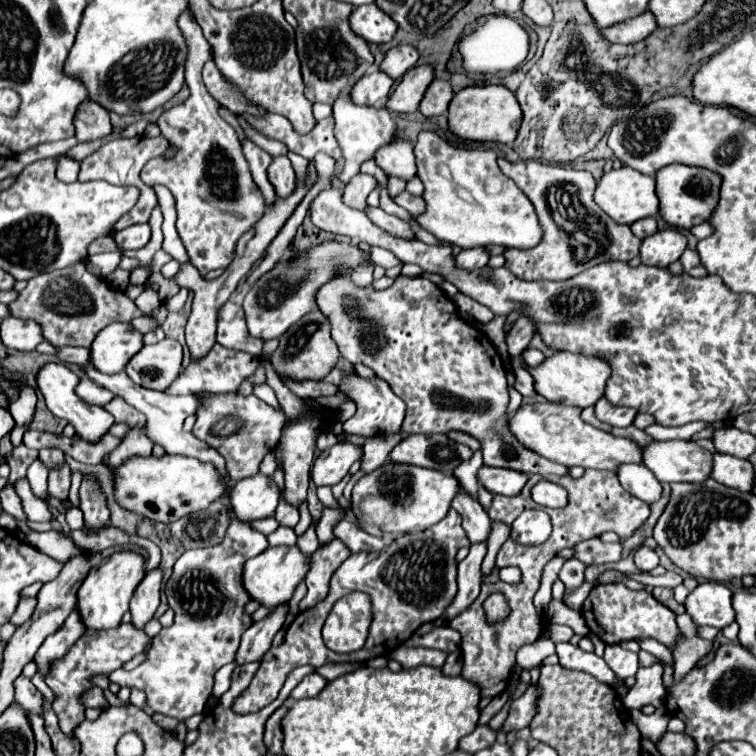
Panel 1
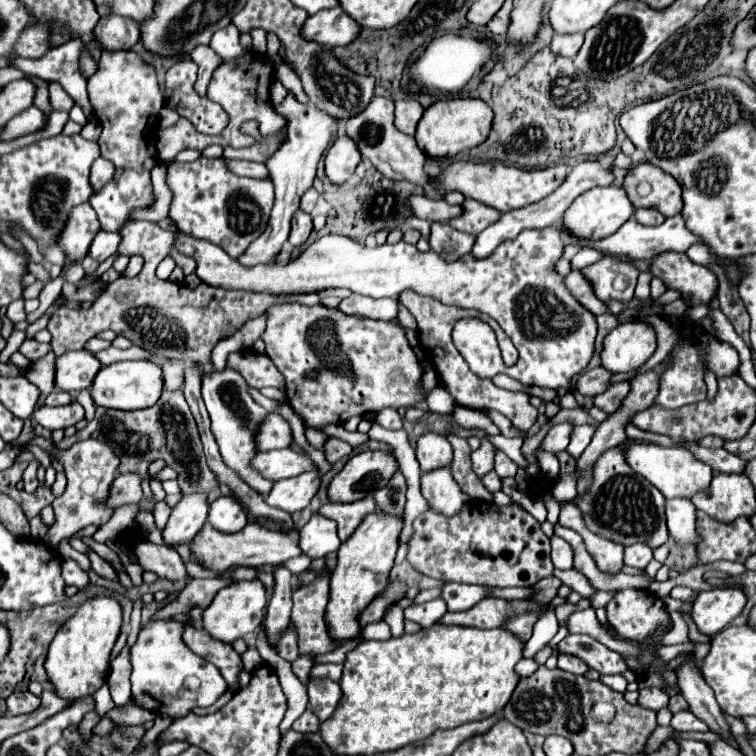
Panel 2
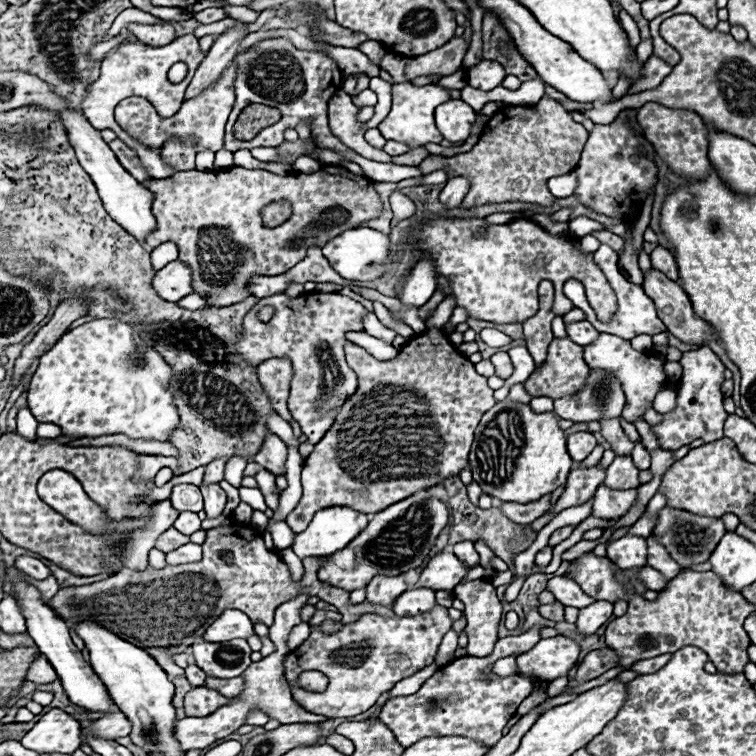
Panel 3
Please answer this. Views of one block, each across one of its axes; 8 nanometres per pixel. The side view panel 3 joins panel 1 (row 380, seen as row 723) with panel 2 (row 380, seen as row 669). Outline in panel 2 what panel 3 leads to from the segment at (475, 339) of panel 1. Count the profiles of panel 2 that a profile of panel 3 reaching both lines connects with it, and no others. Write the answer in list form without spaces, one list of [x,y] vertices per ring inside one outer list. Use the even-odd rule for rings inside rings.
[[[406,290],[400,294],[400,302],[412,312],[412,316],[416,318],[418,322],[418,336],[420,336],[420,344],[432,354],[432,360],[436,364],[436,370],[438,370],[438,378],[440,378],[440,384],[448,388],[448,392],[452,394],[452,398],[456,400],[458,406],[466,406],[466,408],[474,408],[474,410],[498,410],[502,412],[504,416],[508,416],[512,420],[512,424],[518,428],[518,430],[530,430],[532,424],[536,422],[536,416],[538,416],[538,410],[530,406],[528,402],[528,394],[526,392],[508,392],[508,390],[502,390],[498,388],[492,380],[486,380],[486,378],[480,378],[476,376],[466,360],[462,360],[462,354],[454,348],[452,344],[452,326],[464,318],[464,316],[474,316],[474,318],[480,318],[484,322],[490,324],[492,330],[496,330],[496,338],[498,338],[498,344],[500,344],[500,350],[504,352],[504,364],[514,364],[518,360],[518,352],[512,344],[512,340],[508,340],[508,336],[502,332],[502,328],[490,318],[490,316],[484,316],[482,312],[472,312],[472,310],[464,310],[464,308],[456,308],[456,306],[444,306],[436,300],[432,300],[430,296],[420,296],[412,290]]]

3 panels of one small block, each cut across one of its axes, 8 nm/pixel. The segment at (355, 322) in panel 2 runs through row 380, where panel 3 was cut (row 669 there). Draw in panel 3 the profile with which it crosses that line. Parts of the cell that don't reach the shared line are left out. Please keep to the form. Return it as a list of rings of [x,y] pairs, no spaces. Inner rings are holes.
[[[436,604],[430,612],[420,616],[382,618],[376,614],[364,614],[358,622],[344,624],[334,634],[322,634],[320,622],[340,622],[340,618],[340,612],[316,610],[314,618],[310,620],[310,638],[284,660],[286,680],[292,686],[292,698],[304,710],[328,718],[348,718],[366,712],[370,706],[376,704],[378,696],[392,690],[396,682],[400,682],[406,676],[412,676],[424,666],[430,666],[434,662],[442,636],[452,628],[448,608]],[[306,670],[322,672],[328,678],[328,688],[324,692],[310,692],[296,686],[298,676]],[[350,704],[352,714],[344,714],[350,708]]]

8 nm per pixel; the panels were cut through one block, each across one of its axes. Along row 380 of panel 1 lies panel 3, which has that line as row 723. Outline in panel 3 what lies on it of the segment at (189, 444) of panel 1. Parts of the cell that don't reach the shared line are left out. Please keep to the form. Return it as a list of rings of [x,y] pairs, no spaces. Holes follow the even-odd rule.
[[[112,712],[106,714],[100,720],[94,720],[94,724],[88,728],[94,736],[100,738],[120,738],[120,736],[130,736],[132,732],[132,722],[122,714],[122,712]]]

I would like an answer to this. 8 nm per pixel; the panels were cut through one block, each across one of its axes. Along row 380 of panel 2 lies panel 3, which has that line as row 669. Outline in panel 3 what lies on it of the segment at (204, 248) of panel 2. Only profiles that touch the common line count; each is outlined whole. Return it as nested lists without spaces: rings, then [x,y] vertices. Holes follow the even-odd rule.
[[[542,638],[530,652],[518,656],[518,674],[526,674],[536,678],[536,682],[552,682],[558,676],[566,676],[576,664],[580,656],[580,646],[570,638]]]

